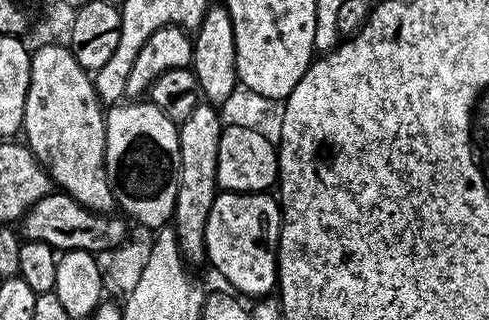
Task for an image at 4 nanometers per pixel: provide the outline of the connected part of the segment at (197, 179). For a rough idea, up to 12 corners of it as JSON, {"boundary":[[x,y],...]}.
{"boundary":[[198,102],[179,124],[171,226],[186,264],[206,262],[223,122]]}

